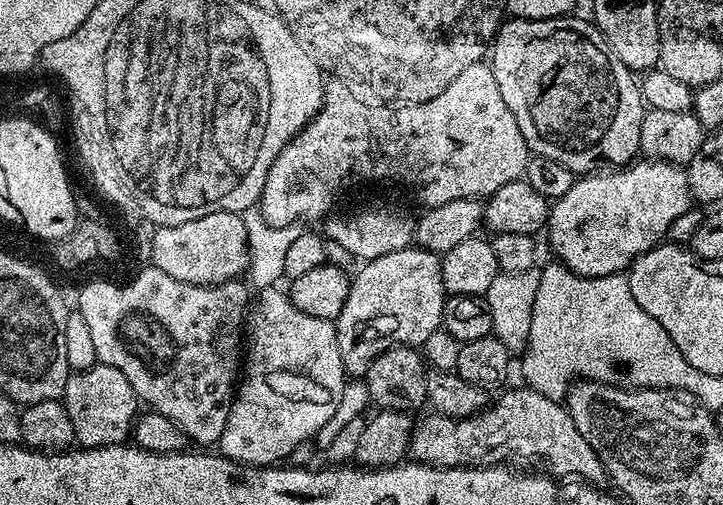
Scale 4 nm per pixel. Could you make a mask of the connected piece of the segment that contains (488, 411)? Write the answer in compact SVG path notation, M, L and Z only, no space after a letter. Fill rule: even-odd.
M519 386L520 388L505 387L499 393L500 397L493 399L488 407L481 408L479 412L473 416L442 416L439 414L431 414L425 420L417 419L412 429L412 436L408 439L407 455L411 457L417 464L430 464L433 468L491 468L493 466L507 466L513 470L527 470L529 473L544 473L553 478L575 478L580 482L587 482L593 486L600 486L605 483L606 473L602 462L598 458L598 454L594 450L594 446L590 446L590 442L586 442L586 438L582 438L578 426L574 426L574 418L568 413L567 407L559 400L551 400L546 398L544 394L538 394L538 390L527 386Z

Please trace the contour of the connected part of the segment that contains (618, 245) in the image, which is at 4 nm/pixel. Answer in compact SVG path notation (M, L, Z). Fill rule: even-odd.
M640 158L619 170L577 178L574 186L551 205L546 237L556 255L553 257L576 276L619 276L627 273L642 253L661 243L693 204L688 173L683 167Z

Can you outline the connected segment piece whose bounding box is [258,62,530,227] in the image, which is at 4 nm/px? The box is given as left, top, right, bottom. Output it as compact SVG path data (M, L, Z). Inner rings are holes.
M481 62L474 66L466 66L466 70L462 70L462 74L458 74L458 78L454 78L454 82L450 82L450 86L446 86L446 90L442 90L442 94L438 94L438 98L430 98L430 102L422 102L421 104L393 106L379 102L369 102L367 99L357 95L349 85L343 84L341 80L332 78L325 83L324 101L316 117L293 140L288 141L287 146L280 151L278 158L274 160L274 166L270 168L270 174L264 183L264 193L261 194L258 205L265 221L274 227L286 227L291 224L299 225L301 222L305 222L304 220L317 220L317 222L320 222L331 213L328 211L335 206L336 199L340 196L340 191L347 184L392 181L396 184L405 184L410 191L416 192L417 202L424 204L422 206L425 209L440 207L444 202L451 202L454 199L477 199L494 195L502 186L506 186L506 182L514 182L523 177L524 167L529 155L530 149L526 138L522 138L522 130L518 130L518 121L514 119L514 114L510 114L510 106L506 106L506 102L502 102L498 82L494 82L494 74L487 63Z

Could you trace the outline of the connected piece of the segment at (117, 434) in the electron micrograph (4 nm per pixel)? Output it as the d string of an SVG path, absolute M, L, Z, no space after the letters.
M97 363L81 372L72 372L62 397L66 414L74 425L75 443L82 448L105 448L123 444L133 435L138 415L138 397L134 386L114 366Z

